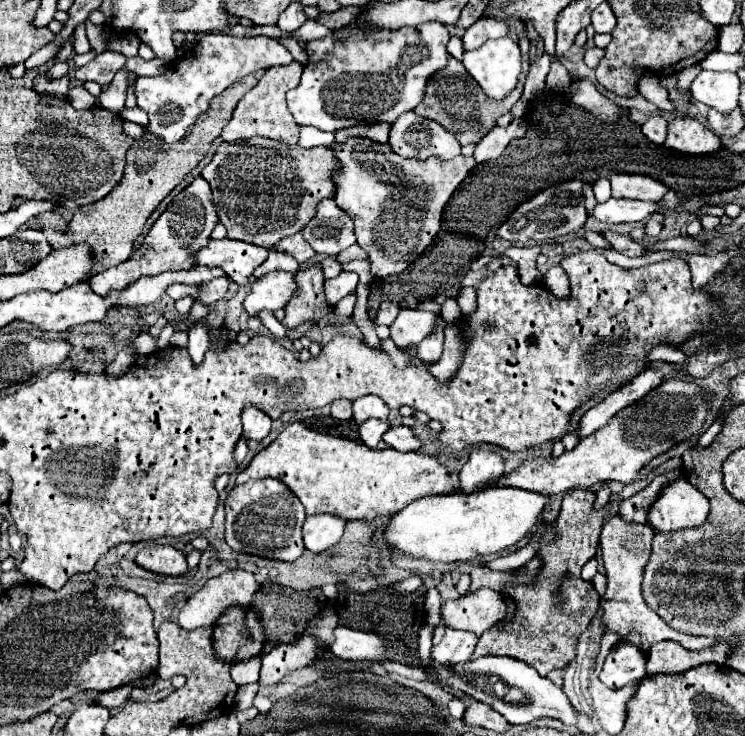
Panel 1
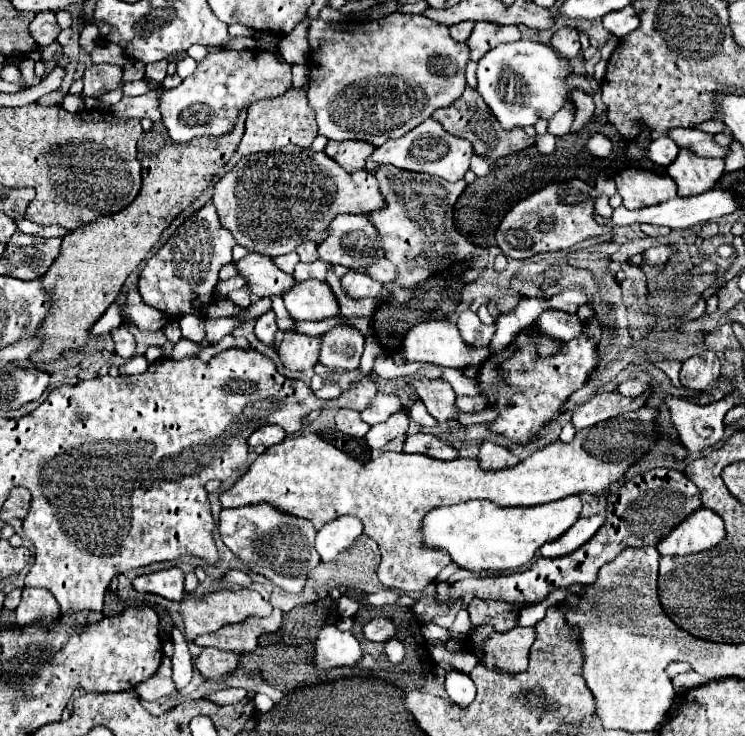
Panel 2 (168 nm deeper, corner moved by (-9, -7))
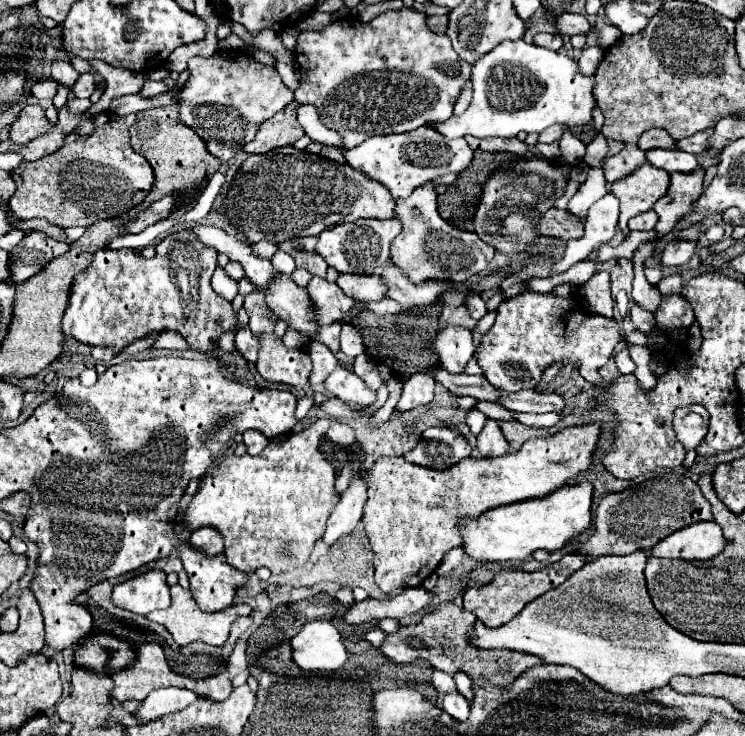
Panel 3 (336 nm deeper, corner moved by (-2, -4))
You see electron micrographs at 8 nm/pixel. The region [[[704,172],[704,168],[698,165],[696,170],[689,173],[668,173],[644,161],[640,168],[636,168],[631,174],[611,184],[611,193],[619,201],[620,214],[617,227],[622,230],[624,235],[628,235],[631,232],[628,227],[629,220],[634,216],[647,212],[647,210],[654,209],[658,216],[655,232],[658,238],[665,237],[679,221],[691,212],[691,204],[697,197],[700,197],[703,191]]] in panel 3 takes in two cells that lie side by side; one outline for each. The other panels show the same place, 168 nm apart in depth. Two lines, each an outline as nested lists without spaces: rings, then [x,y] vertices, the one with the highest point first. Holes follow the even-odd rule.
[[[644,161],[640,168],[611,185],[611,193],[619,201],[617,227],[624,235],[628,235],[631,232],[629,220],[653,209],[655,202],[666,194],[670,185],[670,173]]]
[[[702,166],[689,173],[670,173],[670,185],[664,196],[655,202],[653,209],[658,216],[655,232],[658,238],[665,237],[675,225],[691,212],[691,204],[703,191]]]

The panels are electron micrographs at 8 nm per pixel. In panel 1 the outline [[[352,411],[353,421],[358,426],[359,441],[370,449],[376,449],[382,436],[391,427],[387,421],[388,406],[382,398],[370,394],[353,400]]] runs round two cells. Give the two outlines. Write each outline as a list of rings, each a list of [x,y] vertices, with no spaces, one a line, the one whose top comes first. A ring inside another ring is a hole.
[[[370,394],[353,400],[352,411],[353,421],[355,421],[355,425],[358,426],[366,422],[366,420],[370,420],[370,418],[387,420],[390,410],[382,398]]]
[[[370,418],[370,420],[366,420],[366,422],[363,422],[363,424],[358,425],[357,427],[359,441],[370,449],[376,449],[378,442],[380,442],[382,436],[390,427],[387,420]]]

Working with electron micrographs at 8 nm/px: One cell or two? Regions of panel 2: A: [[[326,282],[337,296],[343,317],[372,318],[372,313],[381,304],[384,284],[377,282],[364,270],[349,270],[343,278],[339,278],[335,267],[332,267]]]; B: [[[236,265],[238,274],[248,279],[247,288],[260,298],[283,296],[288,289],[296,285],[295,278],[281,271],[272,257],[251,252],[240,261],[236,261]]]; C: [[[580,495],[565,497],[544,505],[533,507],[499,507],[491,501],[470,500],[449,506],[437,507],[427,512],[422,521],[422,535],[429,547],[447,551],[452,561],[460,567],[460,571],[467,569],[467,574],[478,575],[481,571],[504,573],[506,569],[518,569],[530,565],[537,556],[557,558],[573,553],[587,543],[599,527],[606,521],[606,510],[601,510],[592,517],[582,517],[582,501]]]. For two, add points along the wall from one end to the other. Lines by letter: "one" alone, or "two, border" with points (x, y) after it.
A: two, border (340, 278), (341, 287), (352, 297), (379, 298)
B: one
C: two, border (581, 517), (557, 538), (545, 542), (540, 547), (539, 554)

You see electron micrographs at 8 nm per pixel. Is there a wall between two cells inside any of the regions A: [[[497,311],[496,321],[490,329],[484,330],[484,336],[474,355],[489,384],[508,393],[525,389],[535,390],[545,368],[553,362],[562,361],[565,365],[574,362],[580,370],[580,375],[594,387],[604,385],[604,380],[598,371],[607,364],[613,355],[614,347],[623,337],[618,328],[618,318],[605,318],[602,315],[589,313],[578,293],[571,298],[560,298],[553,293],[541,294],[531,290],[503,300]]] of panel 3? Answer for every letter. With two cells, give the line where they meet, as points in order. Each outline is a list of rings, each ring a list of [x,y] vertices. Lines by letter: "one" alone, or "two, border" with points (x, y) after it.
A: one

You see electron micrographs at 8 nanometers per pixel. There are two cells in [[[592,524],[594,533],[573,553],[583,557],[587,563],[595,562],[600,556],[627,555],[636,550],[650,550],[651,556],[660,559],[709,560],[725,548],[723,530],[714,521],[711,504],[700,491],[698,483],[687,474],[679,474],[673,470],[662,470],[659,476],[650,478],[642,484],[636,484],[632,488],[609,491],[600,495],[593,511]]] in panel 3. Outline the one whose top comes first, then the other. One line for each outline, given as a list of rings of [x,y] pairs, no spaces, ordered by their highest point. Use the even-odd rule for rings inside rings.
[[[662,470],[659,476],[642,484],[600,495],[592,516],[594,533],[573,554],[580,555],[589,563],[609,554],[627,555],[636,550],[650,550],[666,536],[689,524],[710,519],[713,519],[711,504],[698,483],[687,474]]]
[[[714,519],[700,521],[666,536],[650,549],[660,559],[709,560],[725,548],[723,530]]]

